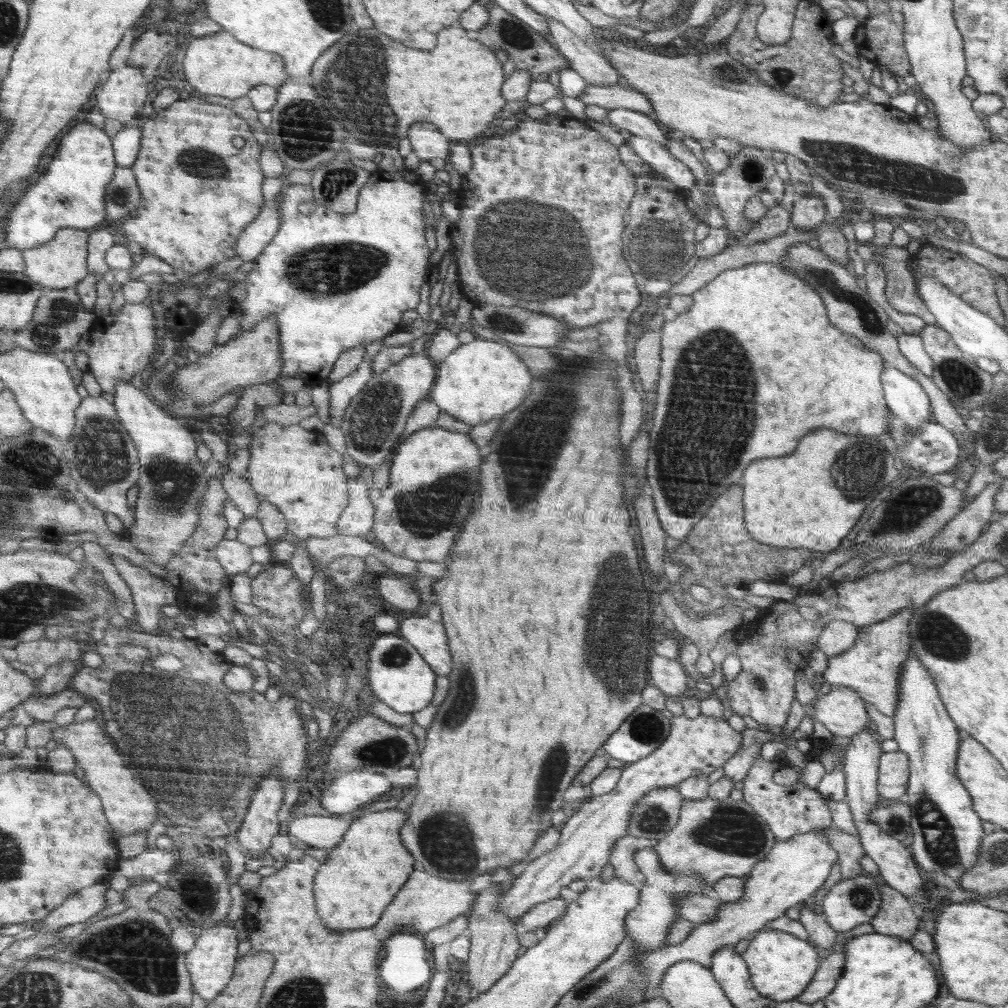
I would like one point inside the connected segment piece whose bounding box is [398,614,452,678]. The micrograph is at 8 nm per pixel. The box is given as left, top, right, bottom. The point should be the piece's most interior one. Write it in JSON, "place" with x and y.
{"place":[429,637]}

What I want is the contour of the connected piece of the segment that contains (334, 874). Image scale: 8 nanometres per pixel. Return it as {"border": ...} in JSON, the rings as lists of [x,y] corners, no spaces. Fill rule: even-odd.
{"border":[[[382,810],[372,812],[358,818],[350,824],[350,828],[344,833],[342,841],[322,859],[322,866],[315,874],[314,894],[315,904],[319,916],[324,925],[332,932],[344,932],[344,930],[363,930],[376,926],[384,913],[384,908],[390,906],[395,896],[404,888],[410,880],[414,856],[408,854],[408,848],[400,842],[400,828],[407,818],[398,810]]]}

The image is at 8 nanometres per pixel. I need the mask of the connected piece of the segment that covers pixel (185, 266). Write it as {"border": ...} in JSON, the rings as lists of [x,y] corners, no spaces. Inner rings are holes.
{"border":[[[204,96],[188,98],[186,100],[180,99],[178,102],[172,104],[168,110],[157,112],[157,116],[154,119],[150,118],[142,122],[142,125],[144,131],[142,150],[133,169],[136,171],[138,184],[140,185],[142,193],[144,193],[146,202],[138,209],[138,215],[127,218],[127,221],[123,225],[125,234],[129,240],[138,242],[144,248],[144,251],[150,251],[150,253],[160,256],[160,258],[172,264],[176,269],[186,271],[190,275],[197,275],[205,270],[208,271],[212,266],[234,258],[244,232],[247,231],[252,220],[258,218],[261,208],[266,203],[262,194],[262,183],[264,182],[265,176],[260,168],[260,163],[258,163],[258,160],[260,160],[260,150],[262,148],[260,148],[260,144],[254,138],[254,129],[248,126],[248,122],[242,118],[242,115],[232,110],[232,108],[208,102]]]}

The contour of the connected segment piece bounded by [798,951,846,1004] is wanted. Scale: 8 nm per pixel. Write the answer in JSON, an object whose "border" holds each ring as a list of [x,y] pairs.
{"border":[[[832,952],[824,959],[816,978],[811,980],[810,986],[798,997],[798,1000],[803,1001],[804,1004],[814,1004],[826,998],[834,990],[838,978],[842,976],[844,964],[846,964],[846,953]]]}

